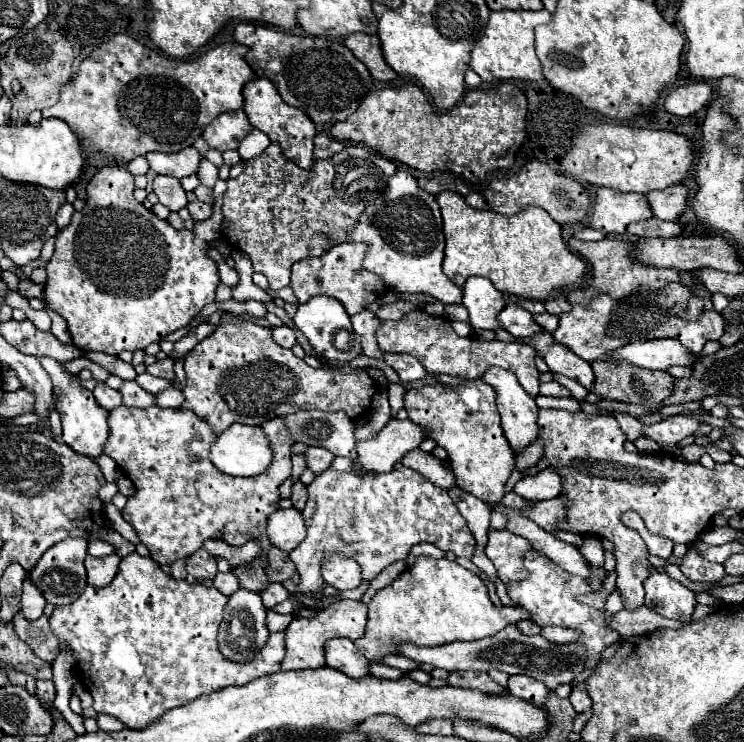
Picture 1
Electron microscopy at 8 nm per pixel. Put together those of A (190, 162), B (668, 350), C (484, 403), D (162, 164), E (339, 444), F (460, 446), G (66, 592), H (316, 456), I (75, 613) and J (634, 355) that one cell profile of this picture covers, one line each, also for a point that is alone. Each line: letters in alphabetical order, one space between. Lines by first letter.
A D
B J
C F
E
G
H
I

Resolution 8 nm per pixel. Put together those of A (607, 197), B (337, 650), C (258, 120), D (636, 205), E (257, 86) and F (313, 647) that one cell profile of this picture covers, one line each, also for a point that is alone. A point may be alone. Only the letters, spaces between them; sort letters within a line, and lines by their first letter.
A D
B
C E
F

